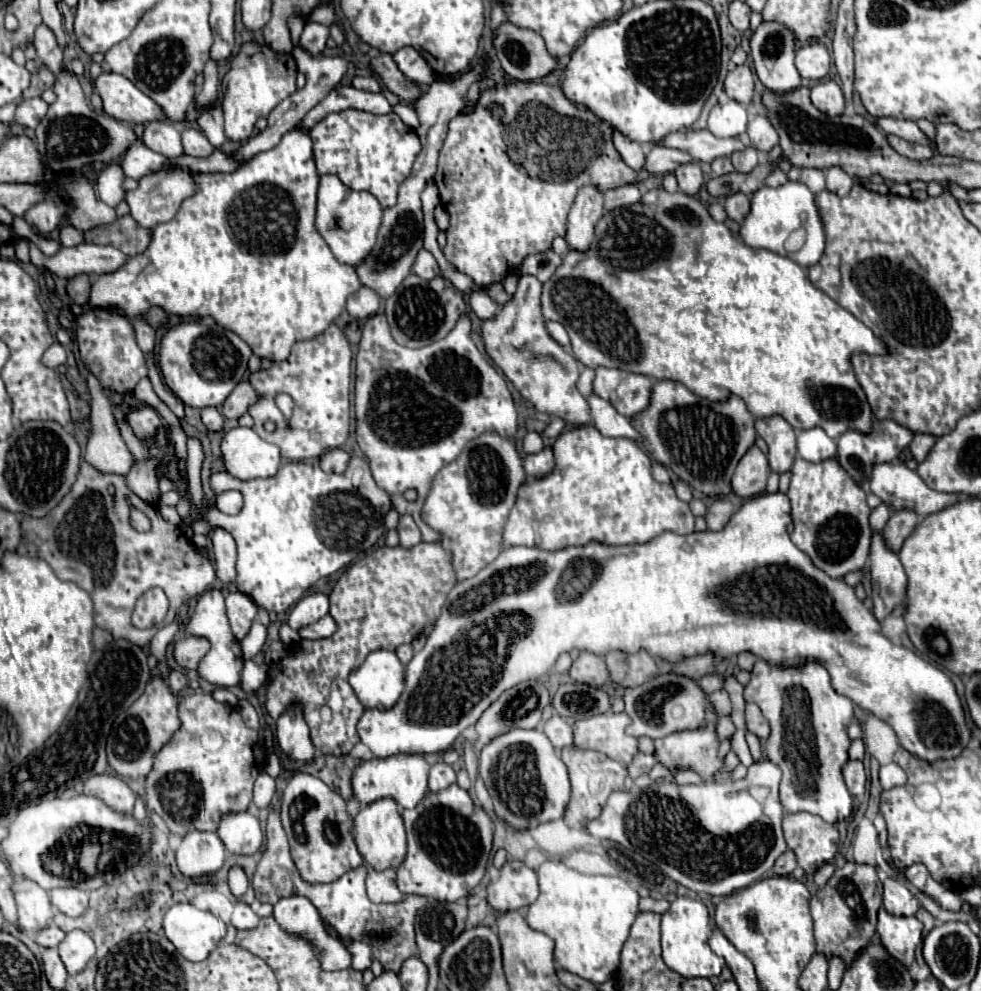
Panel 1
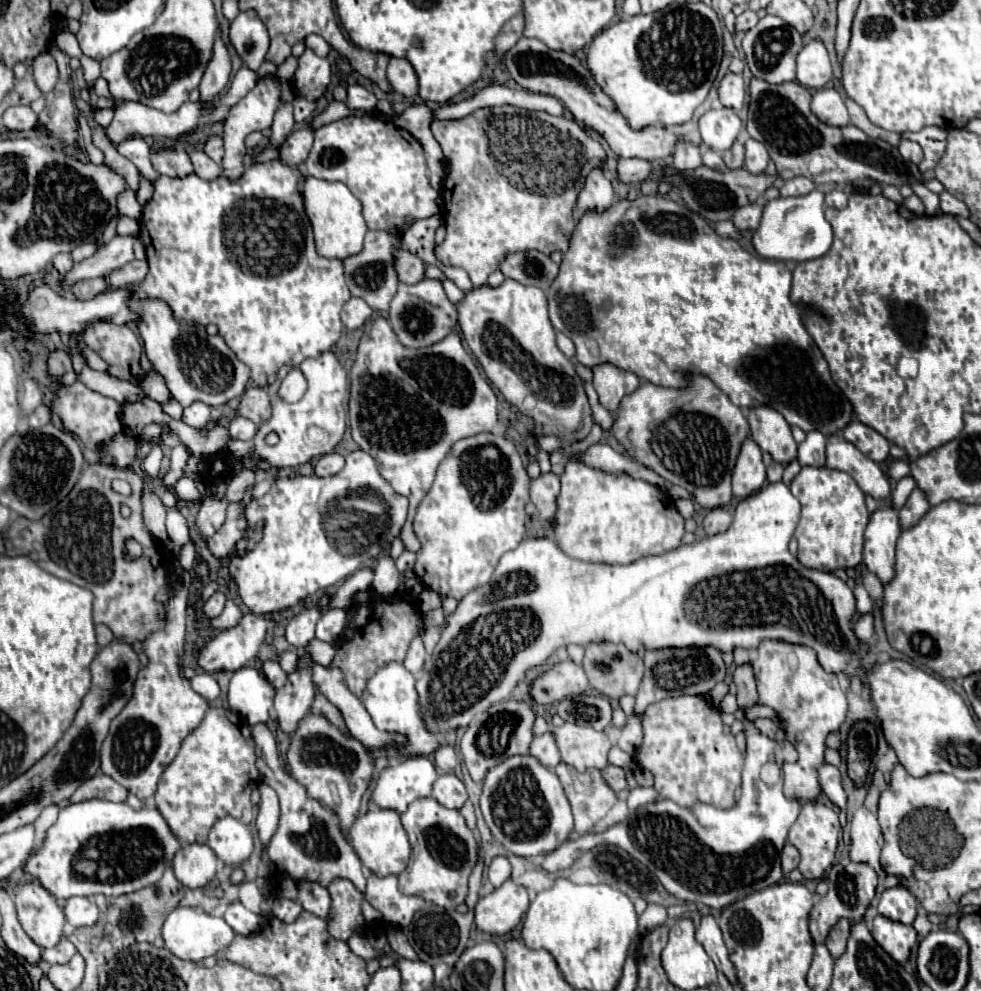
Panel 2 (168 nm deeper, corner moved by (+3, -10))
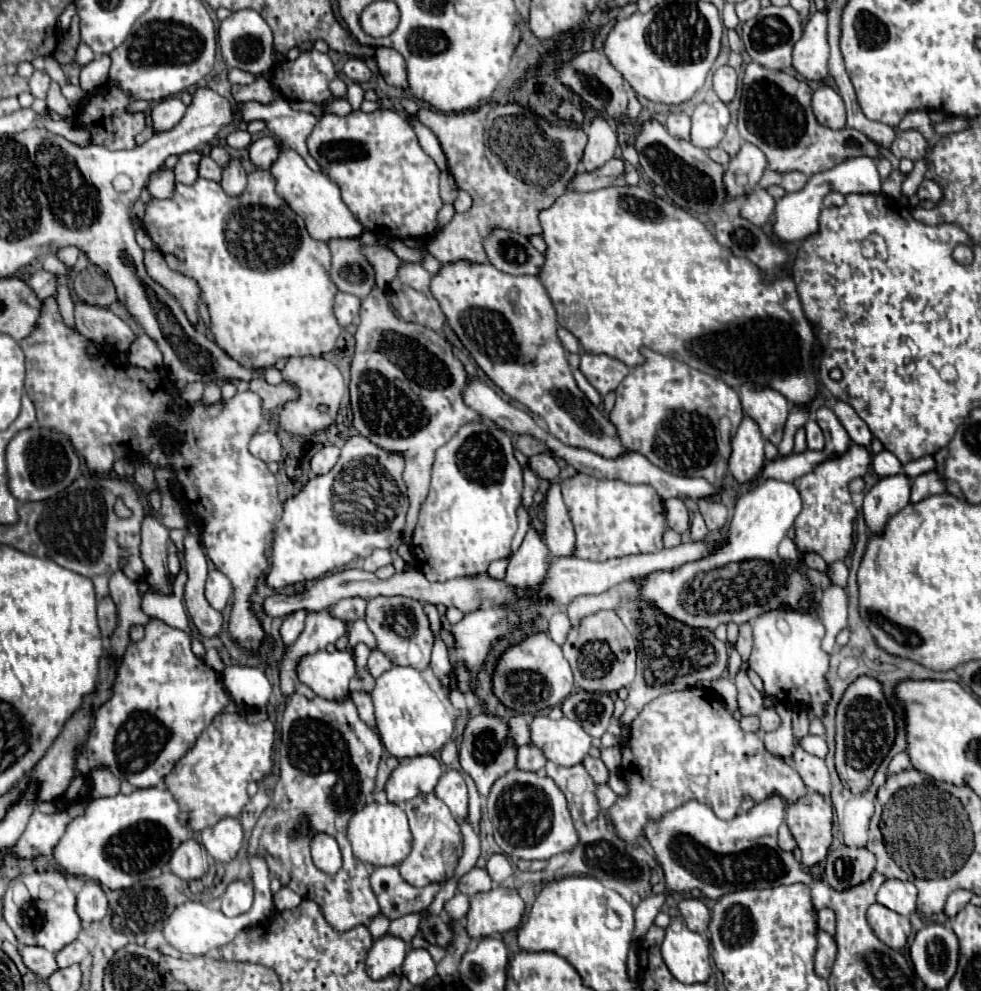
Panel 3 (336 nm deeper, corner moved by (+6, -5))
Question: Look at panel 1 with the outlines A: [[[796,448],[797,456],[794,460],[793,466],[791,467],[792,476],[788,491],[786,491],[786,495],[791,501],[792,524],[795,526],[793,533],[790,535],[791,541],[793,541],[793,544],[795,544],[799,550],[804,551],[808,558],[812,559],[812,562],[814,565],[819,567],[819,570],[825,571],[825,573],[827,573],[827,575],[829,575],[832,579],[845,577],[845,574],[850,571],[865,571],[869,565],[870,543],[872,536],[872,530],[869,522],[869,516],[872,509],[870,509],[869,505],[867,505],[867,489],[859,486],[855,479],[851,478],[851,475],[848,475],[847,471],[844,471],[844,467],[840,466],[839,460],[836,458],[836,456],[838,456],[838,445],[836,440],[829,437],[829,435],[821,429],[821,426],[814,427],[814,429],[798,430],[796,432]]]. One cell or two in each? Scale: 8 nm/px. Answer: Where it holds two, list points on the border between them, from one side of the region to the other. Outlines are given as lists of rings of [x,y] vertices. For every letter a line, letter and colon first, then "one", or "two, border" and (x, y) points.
A: two, border (797, 456), (813, 462), (819, 462), (825, 458), (835, 458)

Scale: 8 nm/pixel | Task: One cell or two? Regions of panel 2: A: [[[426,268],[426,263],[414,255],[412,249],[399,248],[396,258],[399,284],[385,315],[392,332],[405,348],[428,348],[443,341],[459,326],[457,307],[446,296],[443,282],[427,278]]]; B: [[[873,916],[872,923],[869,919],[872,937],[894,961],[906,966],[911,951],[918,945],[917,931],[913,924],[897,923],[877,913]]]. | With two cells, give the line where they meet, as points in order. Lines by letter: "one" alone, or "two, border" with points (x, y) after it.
A: two, border (426, 278), (413, 284), (399, 282)
B: one

